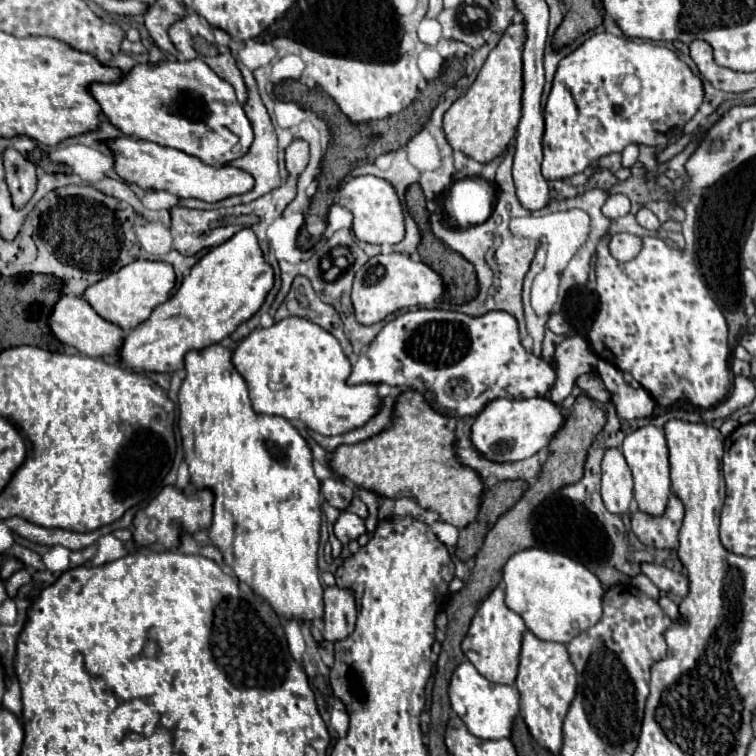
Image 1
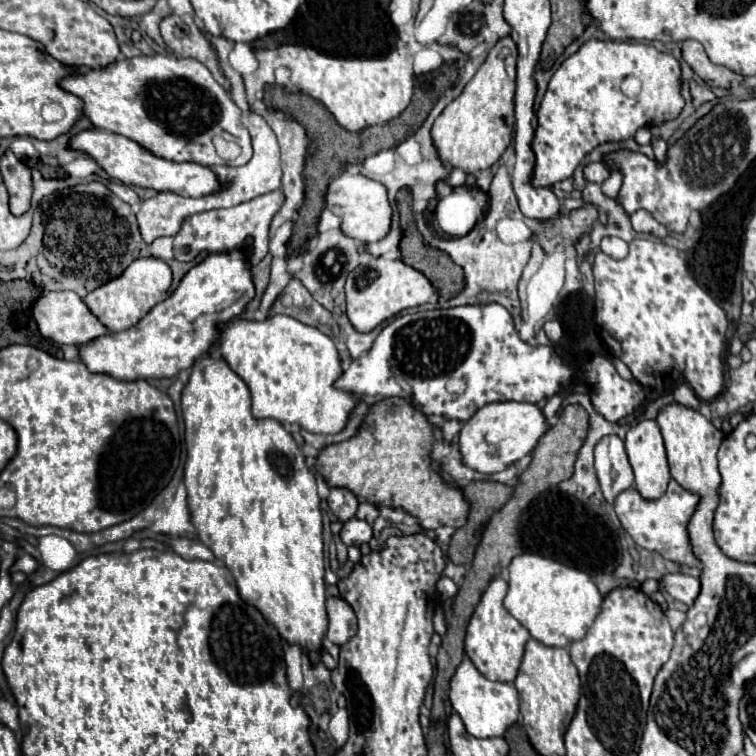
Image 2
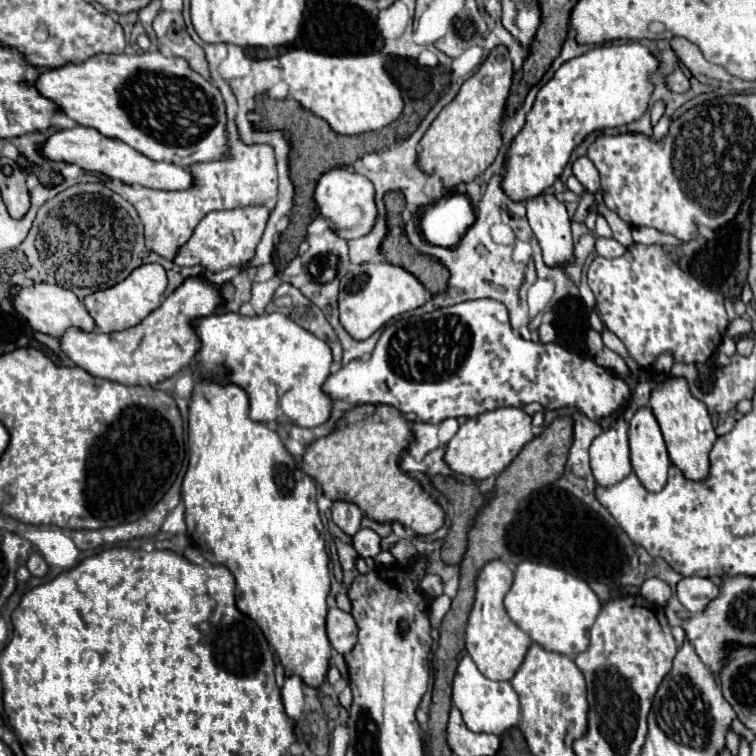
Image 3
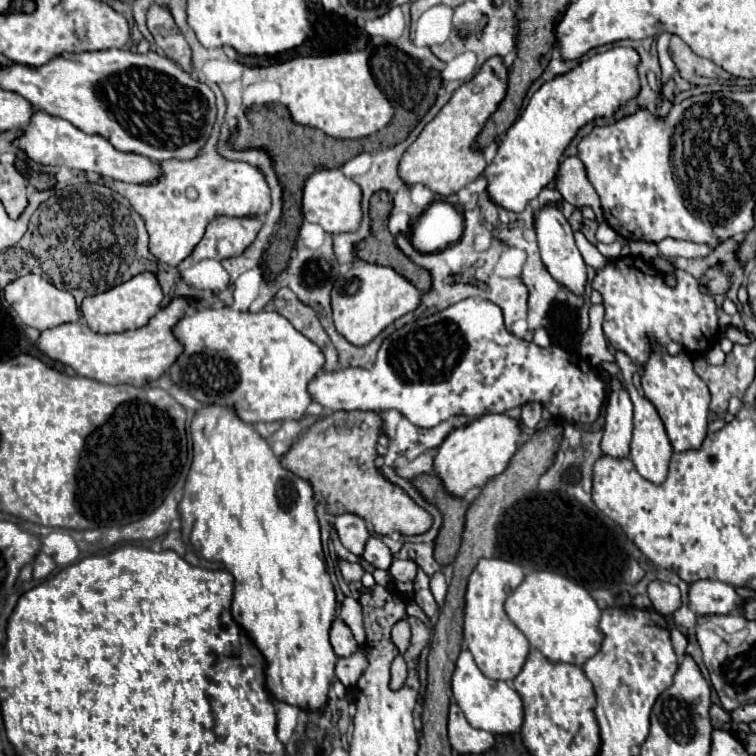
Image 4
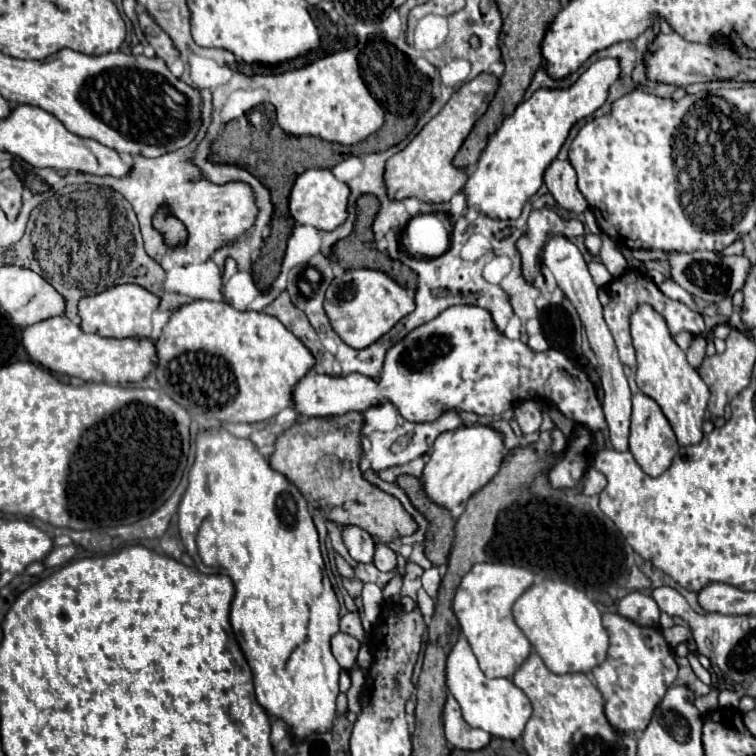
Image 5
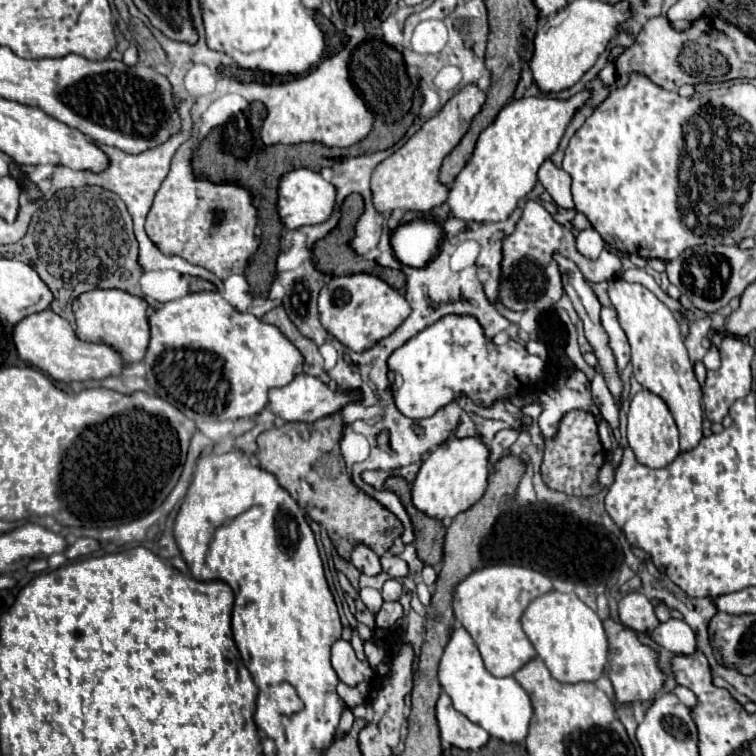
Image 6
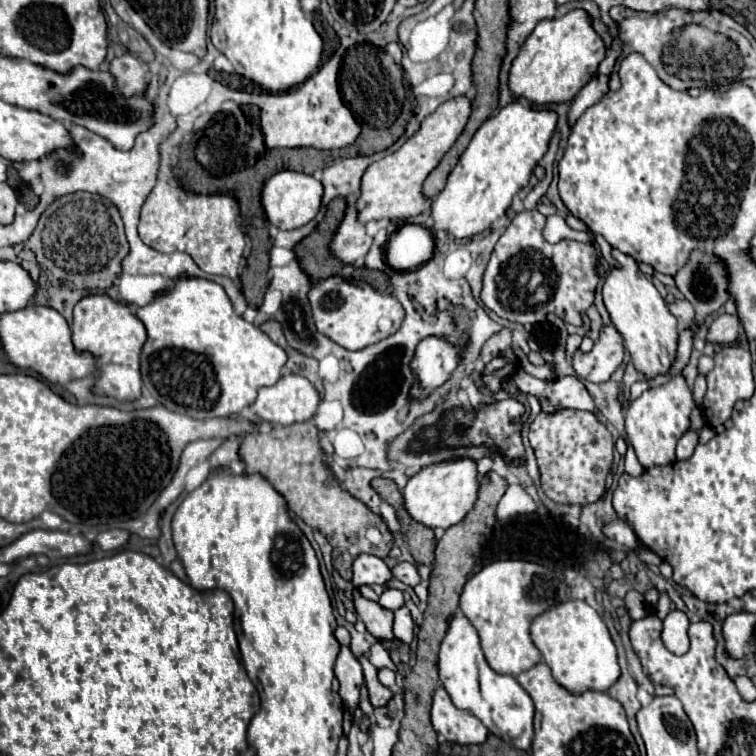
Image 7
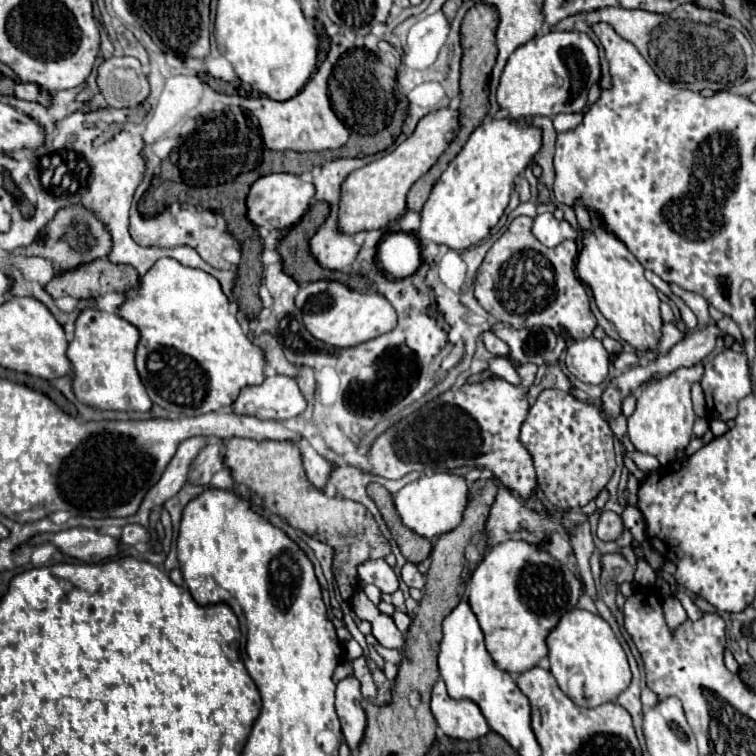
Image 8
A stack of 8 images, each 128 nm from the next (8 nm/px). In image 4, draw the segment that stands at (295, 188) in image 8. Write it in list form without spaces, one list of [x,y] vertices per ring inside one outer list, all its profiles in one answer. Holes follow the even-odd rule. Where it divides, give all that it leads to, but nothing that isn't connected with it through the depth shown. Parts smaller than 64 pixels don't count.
[[[318,170],[304,184],[302,196],[304,220],[320,224],[328,234],[356,232],[362,222],[362,188],[342,174],[342,170]]]

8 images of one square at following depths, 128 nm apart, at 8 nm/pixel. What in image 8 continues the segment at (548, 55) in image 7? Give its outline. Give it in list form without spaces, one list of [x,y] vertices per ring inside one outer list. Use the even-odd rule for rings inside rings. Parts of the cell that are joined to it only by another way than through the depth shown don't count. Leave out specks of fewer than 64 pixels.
[[[550,30],[516,48],[502,72],[496,96],[500,108],[506,108],[514,120],[530,116],[552,116],[560,112],[580,112],[584,108],[588,88],[598,80],[600,56],[592,38],[576,30]]]

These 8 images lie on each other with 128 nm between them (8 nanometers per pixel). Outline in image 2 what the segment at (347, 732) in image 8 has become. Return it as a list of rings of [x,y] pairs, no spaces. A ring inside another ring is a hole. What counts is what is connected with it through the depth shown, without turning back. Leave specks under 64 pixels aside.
[[[330,596],[326,600],[326,606],[328,606],[328,620],[330,620],[326,638],[340,646],[356,634],[356,614],[352,612],[352,606],[344,598]]]

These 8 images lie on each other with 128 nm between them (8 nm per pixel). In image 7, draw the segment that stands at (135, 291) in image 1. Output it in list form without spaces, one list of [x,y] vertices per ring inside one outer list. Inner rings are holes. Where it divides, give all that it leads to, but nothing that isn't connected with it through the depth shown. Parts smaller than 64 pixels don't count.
[[[88,294],[74,306],[72,342],[76,350],[88,350],[98,360],[98,380],[94,392],[108,394],[118,400],[134,400],[140,396],[140,352],[146,342],[146,328],[128,304],[120,304],[108,294]]]

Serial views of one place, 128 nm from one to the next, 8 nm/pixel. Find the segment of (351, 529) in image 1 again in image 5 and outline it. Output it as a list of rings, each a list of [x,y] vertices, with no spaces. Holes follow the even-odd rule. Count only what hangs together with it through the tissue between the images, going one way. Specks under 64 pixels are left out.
[[[376,544],[374,552],[374,566],[382,572],[396,570],[396,554],[386,544]]]

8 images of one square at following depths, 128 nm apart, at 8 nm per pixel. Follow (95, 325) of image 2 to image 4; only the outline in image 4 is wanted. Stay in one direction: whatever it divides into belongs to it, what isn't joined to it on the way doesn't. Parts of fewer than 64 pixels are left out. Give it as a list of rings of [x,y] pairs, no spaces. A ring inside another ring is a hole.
[[[26,274],[26,276],[14,280],[12,284],[8,284],[4,290],[4,298],[14,308],[14,312],[18,314],[18,318],[24,326],[46,330],[46,328],[56,328],[64,322],[78,322],[80,312],[74,302],[74,296],[70,292],[58,290],[50,280],[46,280],[38,274]]]

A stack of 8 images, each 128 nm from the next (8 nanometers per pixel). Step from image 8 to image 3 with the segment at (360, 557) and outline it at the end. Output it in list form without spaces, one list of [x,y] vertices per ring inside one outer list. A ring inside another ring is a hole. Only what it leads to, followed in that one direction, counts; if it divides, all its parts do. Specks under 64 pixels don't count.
[[[362,404],[344,414],[338,428],[306,448],[300,468],[316,480],[330,500],[354,502],[376,522],[402,522],[416,534],[434,534],[444,524],[442,506],[422,484],[400,468],[400,454],[410,448],[412,420],[386,404]]]

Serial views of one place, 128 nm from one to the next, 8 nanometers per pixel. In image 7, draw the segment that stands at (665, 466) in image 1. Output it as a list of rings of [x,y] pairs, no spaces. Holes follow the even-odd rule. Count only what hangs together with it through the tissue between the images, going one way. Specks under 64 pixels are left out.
[[[680,374],[674,376],[668,384],[648,388],[636,400],[630,402],[630,406],[626,410],[626,434],[636,450],[638,462],[644,468],[672,464],[676,460],[674,448],[676,448],[676,442],[682,436],[682,432],[686,432],[690,428],[688,416],[694,406],[696,404],[694,404],[692,392],[688,390],[686,382]]]

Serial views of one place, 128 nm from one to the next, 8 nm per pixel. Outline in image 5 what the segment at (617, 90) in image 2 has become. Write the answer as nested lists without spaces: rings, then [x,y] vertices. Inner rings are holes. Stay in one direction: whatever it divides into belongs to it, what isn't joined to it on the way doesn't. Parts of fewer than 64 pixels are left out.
[[[600,58],[586,72],[582,72],[570,88],[540,88],[524,100],[490,136],[476,170],[464,186],[468,206],[490,218],[518,218],[528,198],[544,184],[544,172],[556,160],[570,128],[578,120],[592,116],[608,100],[608,88],[618,80],[620,60]]]

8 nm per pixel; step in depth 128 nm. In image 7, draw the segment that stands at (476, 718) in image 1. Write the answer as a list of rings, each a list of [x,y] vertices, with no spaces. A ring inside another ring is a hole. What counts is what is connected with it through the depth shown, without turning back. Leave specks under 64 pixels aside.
[[[462,612],[450,620],[450,628],[440,646],[440,682],[460,710],[472,712],[492,734],[514,744],[520,750],[530,750],[532,744],[532,718],[534,704],[528,692],[520,688],[514,676],[494,672],[482,654],[478,634]]]

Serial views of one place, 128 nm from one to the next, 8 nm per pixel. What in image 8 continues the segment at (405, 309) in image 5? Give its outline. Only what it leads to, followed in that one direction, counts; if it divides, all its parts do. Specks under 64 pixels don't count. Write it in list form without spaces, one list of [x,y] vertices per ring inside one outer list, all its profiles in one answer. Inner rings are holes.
[[[318,280],[302,286],[296,294],[296,306],[302,310],[302,318],[310,334],[336,348],[350,348],[378,338],[394,330],[398,322],[396,310],[388,300],[384,300],[384,296],[362,294],[336,280]]]

